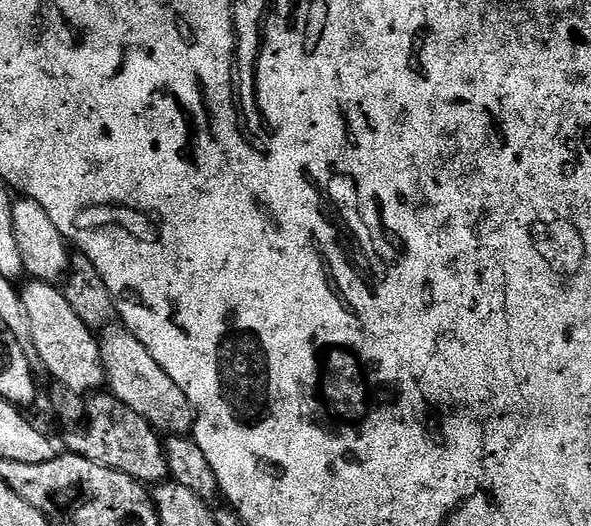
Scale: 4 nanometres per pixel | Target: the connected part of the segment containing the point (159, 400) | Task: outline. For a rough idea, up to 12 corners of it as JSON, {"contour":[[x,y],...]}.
{"contour":[[128,331],[102,337],[109,392],[155,430],[194,410]]}

